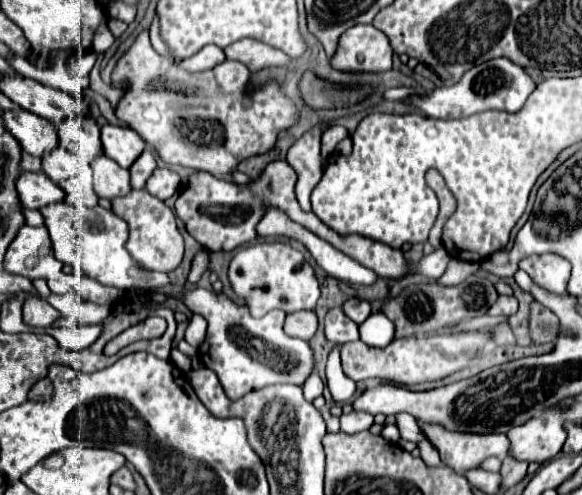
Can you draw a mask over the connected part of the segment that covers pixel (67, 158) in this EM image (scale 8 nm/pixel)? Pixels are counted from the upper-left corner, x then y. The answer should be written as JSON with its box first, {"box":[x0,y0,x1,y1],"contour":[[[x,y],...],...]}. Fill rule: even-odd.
{"box":[43,146,79,182],"contour":[[[57,146],[55,150],[49,150],[47,154],[43,154],[43,172],[53,182],[75,176],[77,168],[79,168],[77,158],[71,152],[67,152],[65,148],[61,148],[61,146]]]}

